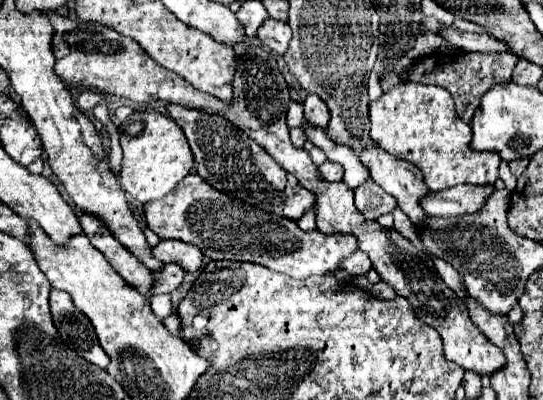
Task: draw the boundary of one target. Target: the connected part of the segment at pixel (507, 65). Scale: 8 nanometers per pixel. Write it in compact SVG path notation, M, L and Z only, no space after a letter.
M467 52L463 56L451 56L451 54L433 54L427 62L415 64L413 72L409 74L411 82L421 84L435 84L441 88L447 88L455 100L457 114L463 122L471 122L473 112L477 110L481 96L495 84L511 82L511 72L517 64L517 56L511 52L499 52L499 54L479 54L479 52Z

